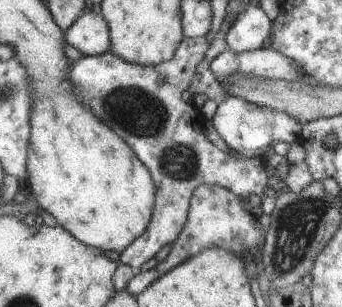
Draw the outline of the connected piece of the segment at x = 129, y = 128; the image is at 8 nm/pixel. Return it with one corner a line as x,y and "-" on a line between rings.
184,37
175,50
173,59
167,60
159,65
147,65
141,67
137,63
129,63
109,51
101,55
83,56
77,61
71,62
69,67
69,81
75,87
75,99
79,99
85,107
91,109
95,117
99,117
107,127
111,127
125,143
131,147
135,155
147,166
151,172
155,187
156,199
153,207
151,221
147,229
139,235
133,243
124,249
119,259
119,264
129,265
135,271
152,257
155,257
164,245
173,243
185,223
187,223
190,201
194,189
201,184
219,185
229,191
233,191
239,197
250,197
257,195
262,197
268,192
267,183
270,178
270,168
261,158
244,158
243,156
233,157
217,148
204,135
204,120
200,117
197,108
192,103
182,100
183,91
188,89
195,75
195,67
209,49
210,42
203,37

